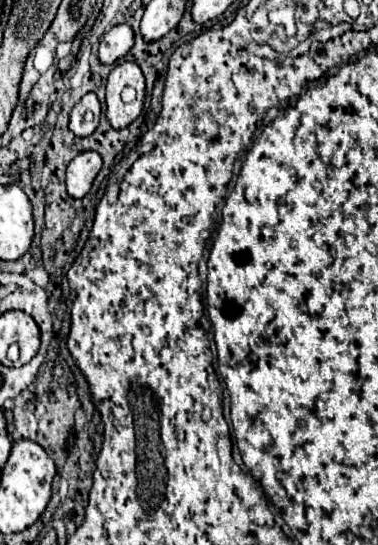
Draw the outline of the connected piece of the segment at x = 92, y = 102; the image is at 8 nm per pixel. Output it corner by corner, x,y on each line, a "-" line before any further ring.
87,93
71,111
71,123
69,129
77,135
77,137
87,137
91,135
97,125
99,125
99,99
95,93

